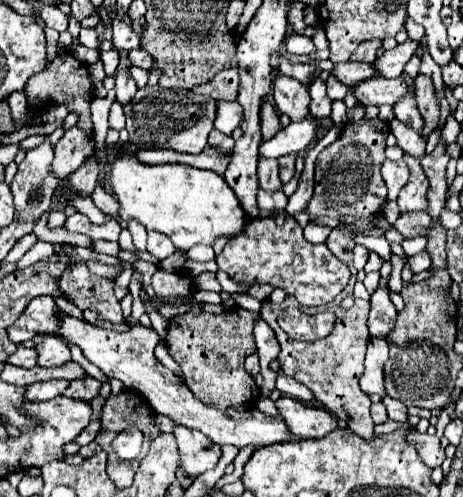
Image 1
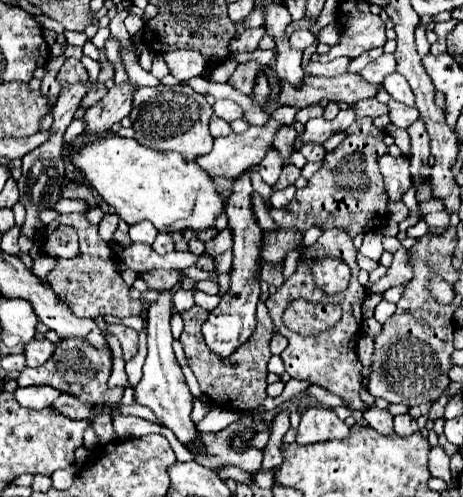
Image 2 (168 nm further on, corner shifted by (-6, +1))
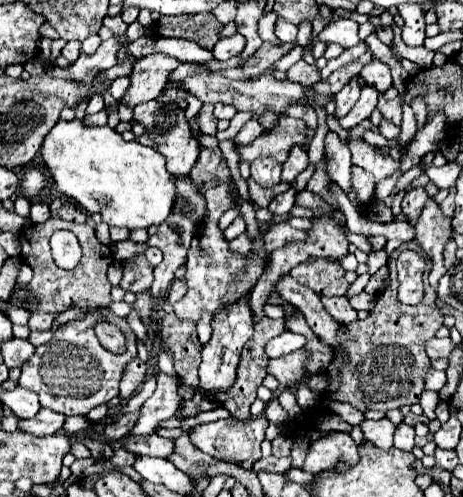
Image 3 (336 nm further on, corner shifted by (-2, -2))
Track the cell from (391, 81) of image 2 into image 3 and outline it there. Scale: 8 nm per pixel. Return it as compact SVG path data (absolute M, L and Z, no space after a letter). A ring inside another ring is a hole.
M374 59L370 65L366 65L366 67L360 71L360 75L362 75L362 79L364 79L368 85L376 87L380 93L386 93L386 91L392 87L392 75L390 75L388 65L384 65L384 63L376 61L376 59Z

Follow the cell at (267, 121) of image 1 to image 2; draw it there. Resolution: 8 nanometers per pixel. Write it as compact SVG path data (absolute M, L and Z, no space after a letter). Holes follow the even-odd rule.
M294 126L280 128L280 134L276 134L276 140L274 140L274 148L282 156L284 164L288 164L290 154L296 150L296 130L294 130Z

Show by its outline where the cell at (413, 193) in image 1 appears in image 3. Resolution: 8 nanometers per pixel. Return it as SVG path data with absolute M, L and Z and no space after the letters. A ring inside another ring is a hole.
M382 119L382 123L380 123L378 131L380 131L380 135L384 135L386 139L398 139L398 137L400 137L400 127L396 127L394 123L384 121L384 119Z

